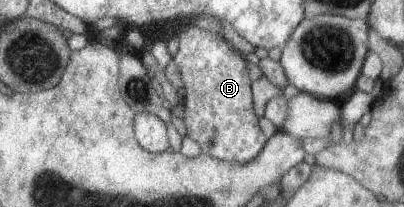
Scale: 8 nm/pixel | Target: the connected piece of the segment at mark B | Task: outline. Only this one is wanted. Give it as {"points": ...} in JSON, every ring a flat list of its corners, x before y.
{"points":[[191,24,179,36,179,48,173,62,181,72,185,87,184,123,186,136,199,144,203,153,209,154,223,162,247,164,265,148,268,138,260,127,259,117,253,110,251,94,251,77,248,74,248,61,238,50,234,49,222,35,205,31]]}

